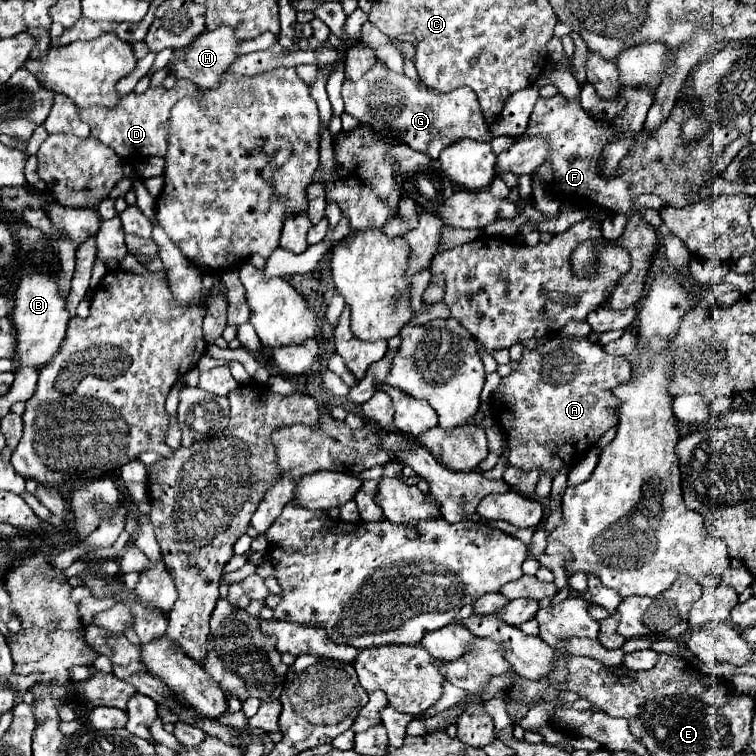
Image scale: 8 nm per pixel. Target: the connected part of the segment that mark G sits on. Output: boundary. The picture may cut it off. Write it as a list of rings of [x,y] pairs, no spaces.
[[[377,60],[375,66],[359,80],[345,80],[341,96],[345,102],[345,112],[357,118],[359,124],[371,126],[371,130],[379,134],[387,134],[387,130],[391,130],[395,138],[417,152],[425,152],[433,160],[439,158],[441,150],[463,138],[491,142],[489,126],[471,88],[457,88],[447,94],[437,92],[417,80],[389,70],[381,60]]]

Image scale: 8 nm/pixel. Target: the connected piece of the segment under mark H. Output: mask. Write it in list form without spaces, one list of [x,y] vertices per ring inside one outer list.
[[[223,26],[223,28],[211,30],[211,32],[205,30],[189,46],[173,50],[173,56],[171,56],[173,68],[171,68],[171,72],[177,78],[187,78],[187,80],[195,82],[201,88],[217,88],[219,80],[229,72],[231,64],[237,60],[235,48],[237,48],[237,38],[235,38],[231,28]]]

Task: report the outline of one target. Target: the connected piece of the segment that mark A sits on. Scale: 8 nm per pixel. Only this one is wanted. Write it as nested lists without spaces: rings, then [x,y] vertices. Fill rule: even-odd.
[[[555,336],[533,350],[525,348],[517,368],[509,376],[501,378],[499,386],[489,398],[491,416],[497,426],[501,424],[501,430],[507,438],[509,462],[523,470],[539,466],[543,472],[553,474],[577,464],[611,426],[617,426],[619,416],[615,414],[615,402],[619,400],[611,394],[611,390],[627,382],[627,378],[631,378],[629,360],[603,352],[603,348],[593,344],[589,338]]]

